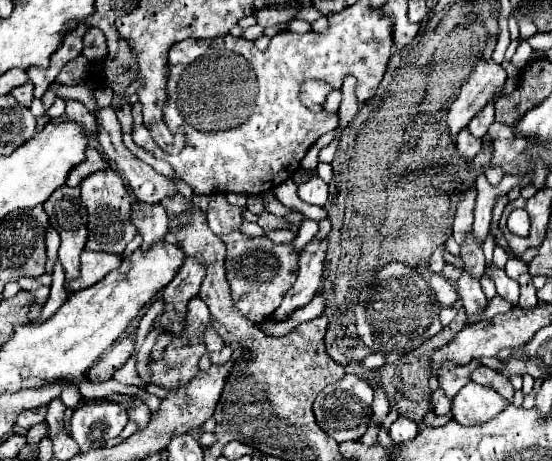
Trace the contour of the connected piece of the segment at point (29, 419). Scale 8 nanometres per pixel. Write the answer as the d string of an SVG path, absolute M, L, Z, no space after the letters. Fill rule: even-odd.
M36 407L36 409L26 409L26 411L22 411L18 417L16 417L16 425L20 425L20 427L24 427L24 429L28 429L28 427L32 427L32 425L36 425L36 423L42 423L44 421L44 415L46 415L46 407Z

